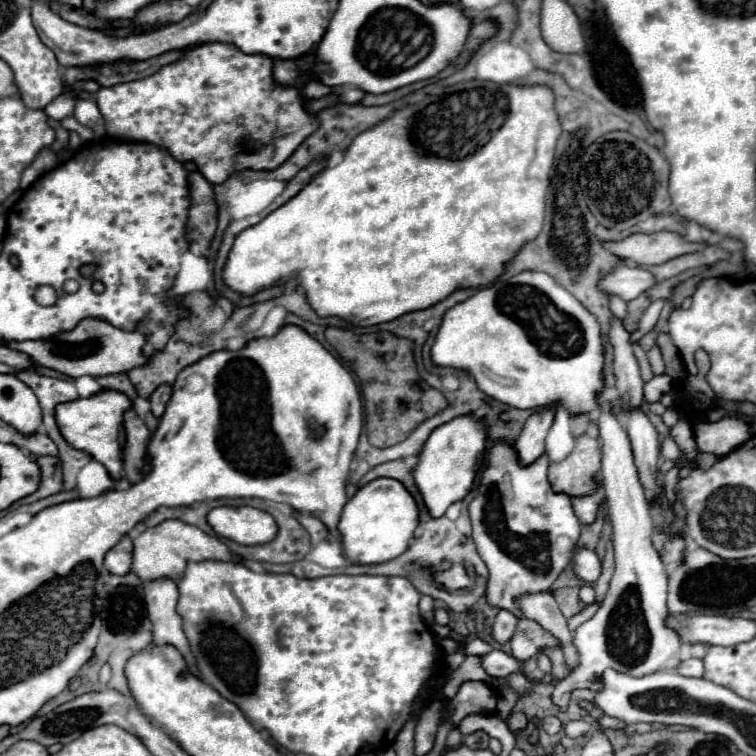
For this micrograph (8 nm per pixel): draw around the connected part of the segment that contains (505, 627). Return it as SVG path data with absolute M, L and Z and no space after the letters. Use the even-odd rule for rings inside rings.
M498 611L496 619L492 623L492 639L500 645L508 643L510 637L514 635L514 631L516 631L516 625L518 625L518 619L512 613Z

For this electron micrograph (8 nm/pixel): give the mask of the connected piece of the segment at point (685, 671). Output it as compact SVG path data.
M700 659L682 661L676 671L678 671L680 675L684 675L684 677L704 677L704 665L702 665Z

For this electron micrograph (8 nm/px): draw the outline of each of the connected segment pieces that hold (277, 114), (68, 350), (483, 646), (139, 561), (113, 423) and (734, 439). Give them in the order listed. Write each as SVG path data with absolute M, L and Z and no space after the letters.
M230 43L198 45L184 59L162 67L148 79L104 87L96 93L96 105L104 117L108 135L166 147L180 163L194 163L212 185L222 185L230 175L244 169L272 171L280 167L320 127L318 117L306 111L300 89L274 83L272 59L268 55L248 55Z
M84 319L76 325L76 329L68 333L60 333L50 341L8 343L8 347L20 353L26 353L32 363L54 369L68 377L82 377L82 375L100 377L100 375L112 375L112 373L130 371L134 367L142 367L148 361L140 353L144 341L146 337L138 331L122 331L100 319Z
M474 639L474 641L470 641L470 643L466 643L464 645L464 655L486 655L488 651L492 651L492 645L488 645L486 641L482 641L482 639Z
M178 519L162 521L156 527L146 529L134 539L134 561L132 571L142 581L158 581L158 579L172 579L180 581L184 575L184 569L188 563L200 563L200 561L240 561L218 537L212 537L204 533L202 529L188 525Z
M100 391L88 399L76 399L72 403L62 403L56 407L56 421L64 435L64 439L80 449L90 453L96 461L100 461L114 481L122 479L122 445L120 445L120 429L124 423L124 413L132 407L132 401L120 391Z
M728 411L720 421L696 421L692 425L700 451L724 457L750 439L750 427L738 419L738 411Z

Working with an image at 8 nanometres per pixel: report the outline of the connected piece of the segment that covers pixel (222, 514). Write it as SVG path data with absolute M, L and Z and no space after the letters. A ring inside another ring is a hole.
M216 507L208 513L210 527L226 539L242 545L270 543L276 537L276 521L254 507Z

